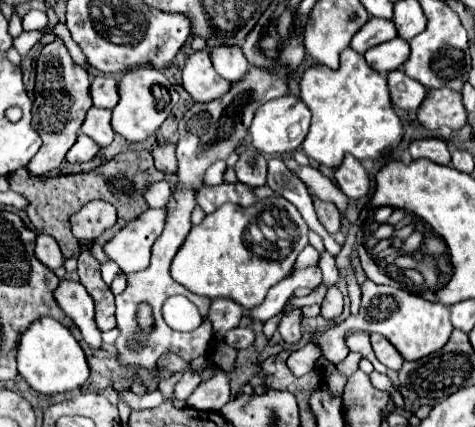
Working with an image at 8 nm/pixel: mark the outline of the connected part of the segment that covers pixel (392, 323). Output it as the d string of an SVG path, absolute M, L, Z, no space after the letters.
M365 280L361 286L363 300L361 300L361 310L357 316L349 316L343 324L347 328L363 330L363 332L377 332L383 334L399 352L405 360L419 360L423 356L429 356L431 352L437 352L443 348L451 336L454 327L449 320L449 308L443 304L427 302L417 294L409 294L407 290L401 288L391 288L391 286L379 286L371 280Z

